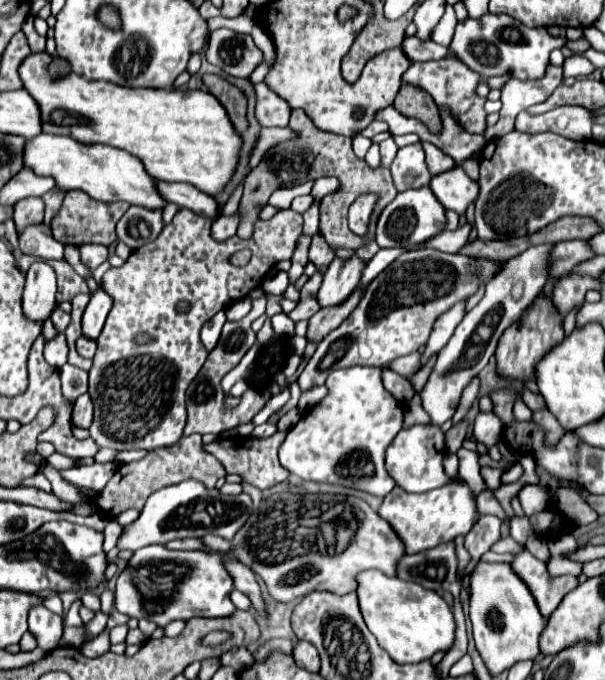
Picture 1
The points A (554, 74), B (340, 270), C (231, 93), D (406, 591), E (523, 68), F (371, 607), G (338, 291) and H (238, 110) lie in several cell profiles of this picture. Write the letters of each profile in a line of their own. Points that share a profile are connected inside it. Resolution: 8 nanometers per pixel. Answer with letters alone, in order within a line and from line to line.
A
B G
C H
D F
E

